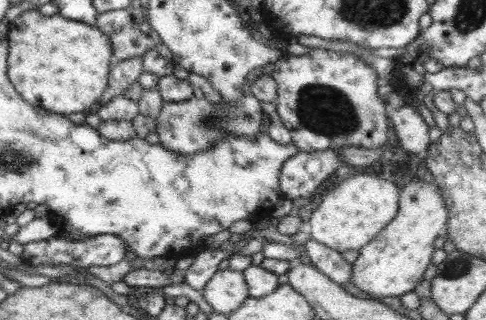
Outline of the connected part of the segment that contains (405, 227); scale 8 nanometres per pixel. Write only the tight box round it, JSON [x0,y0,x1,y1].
[351,179,448,299]

